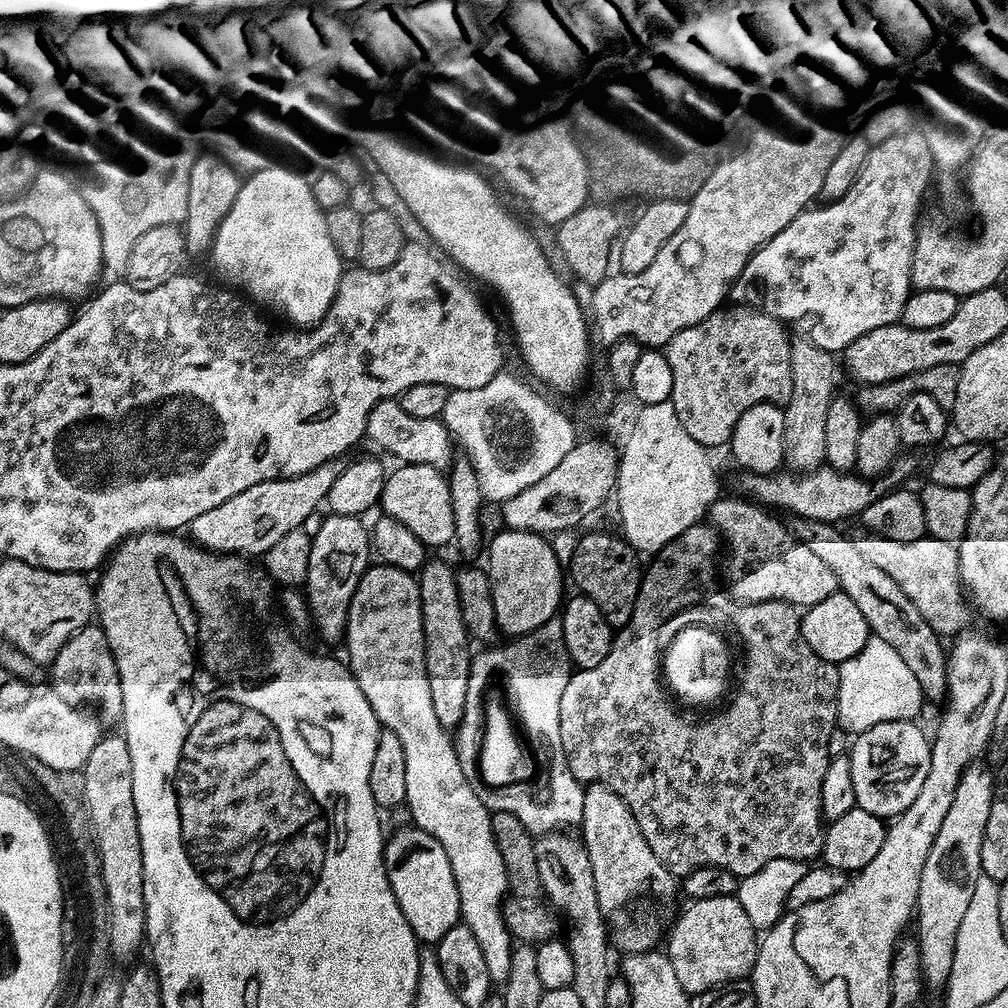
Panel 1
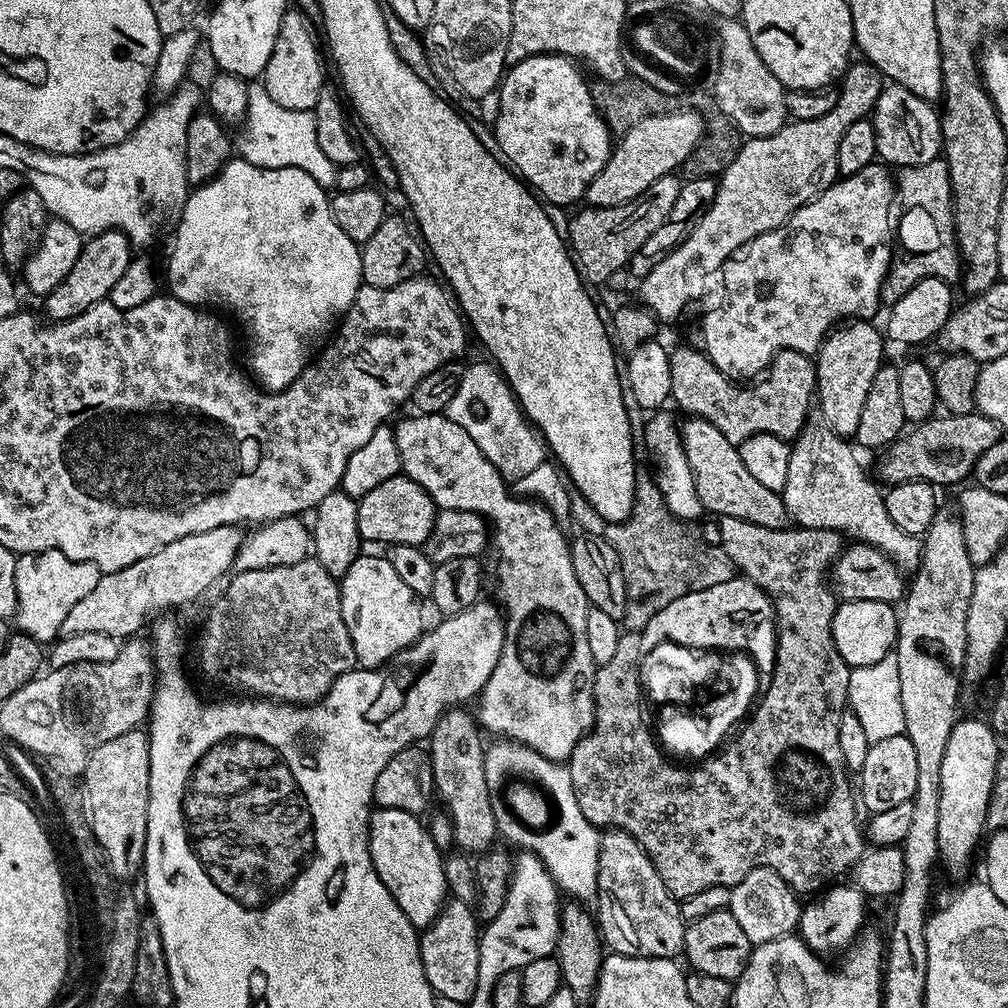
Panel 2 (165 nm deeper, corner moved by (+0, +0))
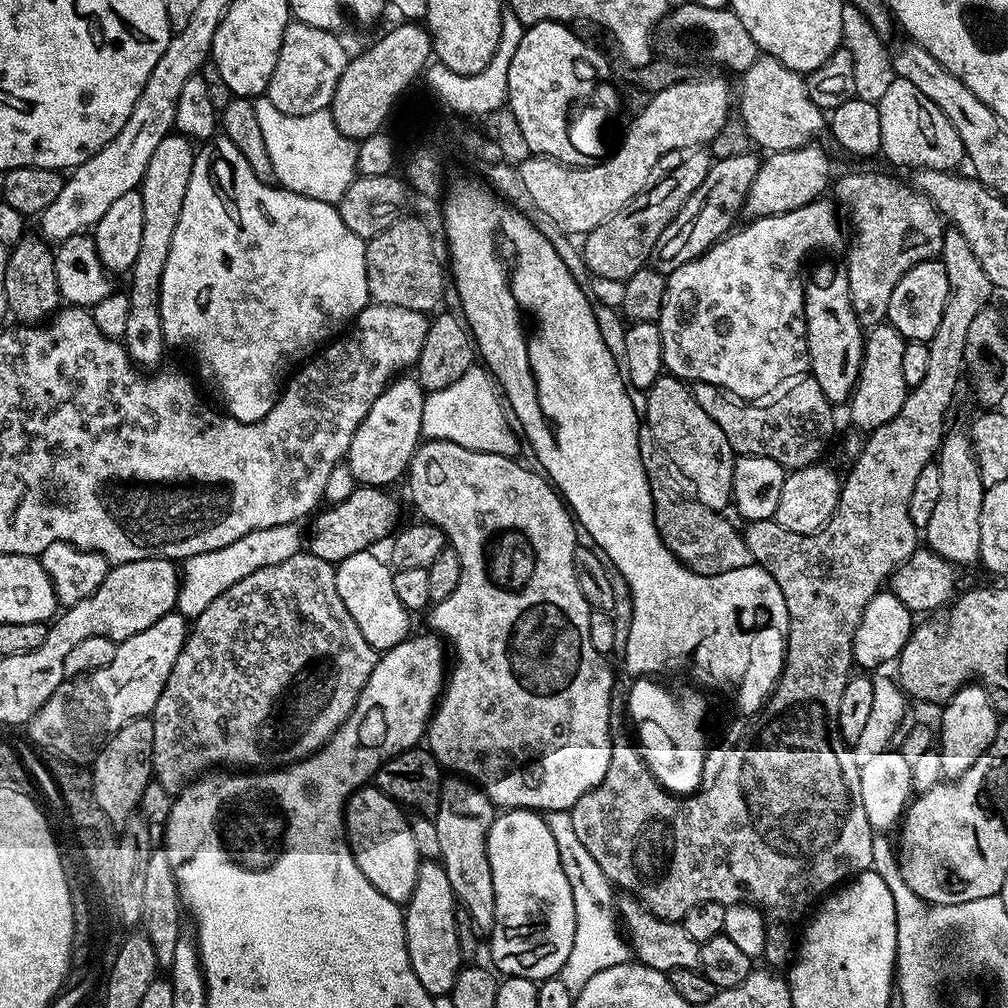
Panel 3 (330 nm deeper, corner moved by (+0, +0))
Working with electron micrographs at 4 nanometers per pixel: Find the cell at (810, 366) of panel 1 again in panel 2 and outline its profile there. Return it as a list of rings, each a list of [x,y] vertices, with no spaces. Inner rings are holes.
[[[819,418],[809,419],[795,440],[791,441],[790,447],[790,470],[786,470],[786,486],[782,493],[789,517],[801,528],[834,530],[853,541],[880,548],[882,554],[889,556],[901,572],[915,573],[922,558],[923,539],[914,534],[906,534],[906,530],[898,530],[898,526],[894,526],[890,514],[886,514],[881,485],[875,479],[868,480],[863,466],[856,461],[857,449],[845,437],[834,434],[834,430],[830,430],[830,426]]]

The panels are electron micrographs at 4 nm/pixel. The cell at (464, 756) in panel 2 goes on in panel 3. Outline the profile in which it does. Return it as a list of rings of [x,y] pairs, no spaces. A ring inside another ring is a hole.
[[[452,774],[441,783],[440,805],[434,817],[438,826],[438,839],[442,845],[440,860],[446,870],[446,878],[450,878],[450,886],[454,886],[457,905],[470,914],[472,924],[484,934],[491,933],[494,926],[494,874],[490,874],[490,858],[486,850],[486,842],[490,834],[490,826],[497,815],[498,809],[492,803],[492,799],[471,780],[459,774]]]

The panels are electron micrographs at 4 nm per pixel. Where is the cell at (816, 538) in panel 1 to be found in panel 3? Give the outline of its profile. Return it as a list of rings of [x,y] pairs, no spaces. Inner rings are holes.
[[[661,374],[646,389],[646,396],[648,401],[642,404],[642,416],[646,427],[652,431],[654,438],[658,438],[658,446],[666,450],[676,472],[688,481],[697,504],[710,506],[710,510],[715,512],[724,512],[732,502],[737,455],[730,442],[726,442],[726,434],[722,434],[718,422],[714,422],[714,418],[710,418],[710,414],[698,406],[695,391],[677,376]]]

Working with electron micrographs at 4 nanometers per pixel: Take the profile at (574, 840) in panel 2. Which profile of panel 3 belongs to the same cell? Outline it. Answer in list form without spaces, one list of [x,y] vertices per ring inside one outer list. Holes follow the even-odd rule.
[[[571,811],[549,812],[546,819],[550,834],[558,842],[558,858],[562,858],[562,870],[566,870],[566,882],[574,894],[574,946],[570,946],[570,958],[562,966],[559,978],[573,994],[580,992],[594,974],[600,970],[610,970],[610,966],[627,964],[630,960],[630,945],[618,923],[618,904],[612,900],[614,885],[602,874],[602,866],[594,862],[594,857],[586,851],[586,846],[574,834]]]

